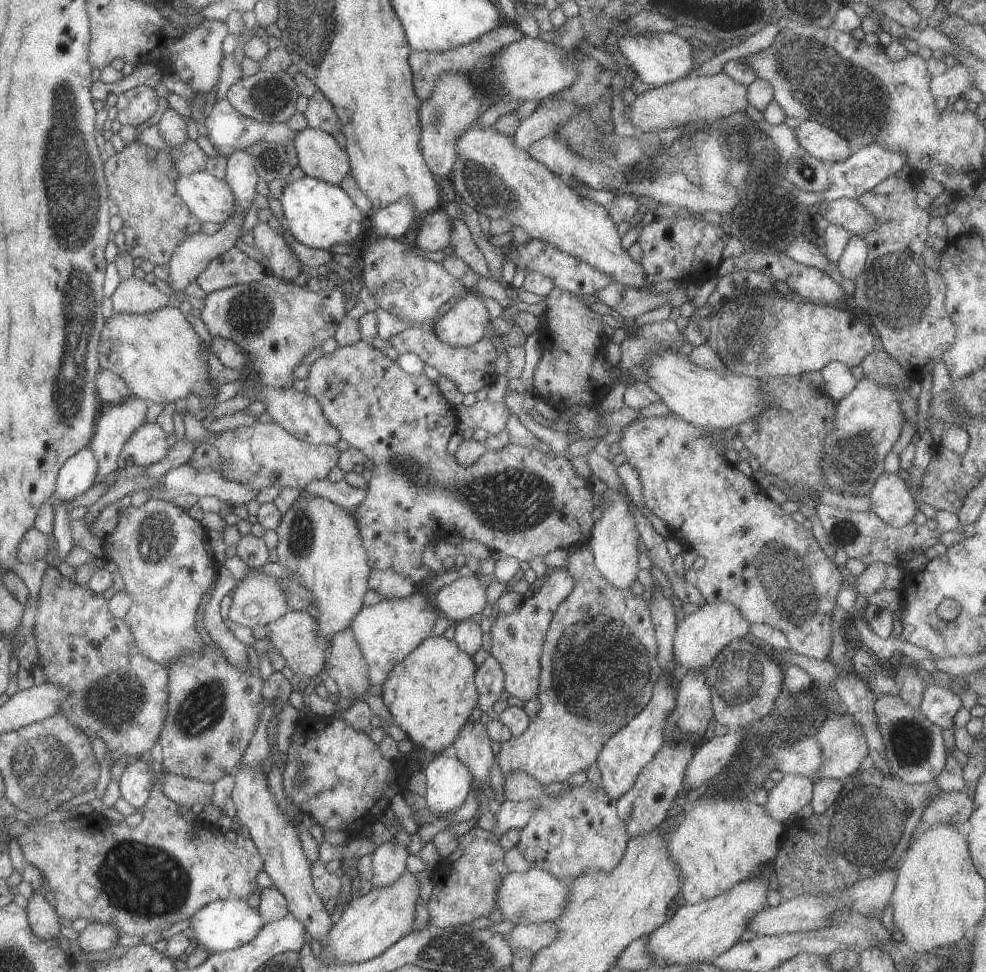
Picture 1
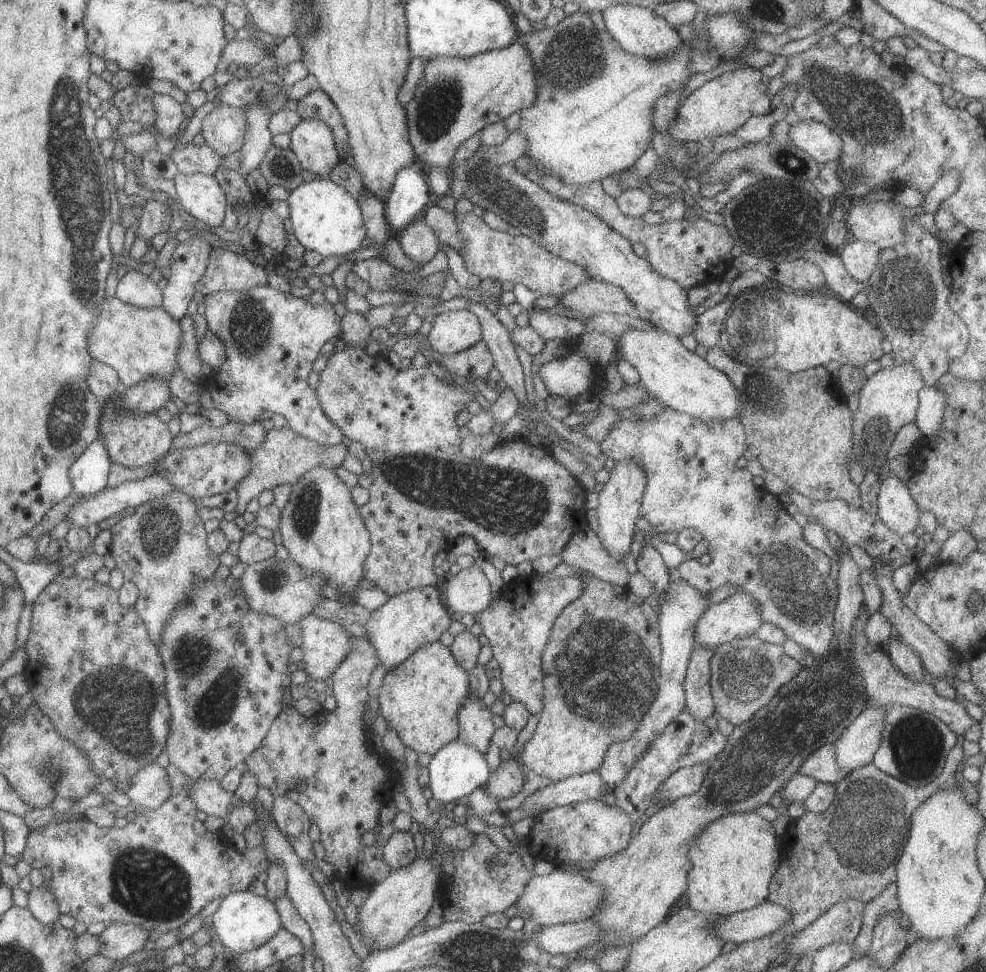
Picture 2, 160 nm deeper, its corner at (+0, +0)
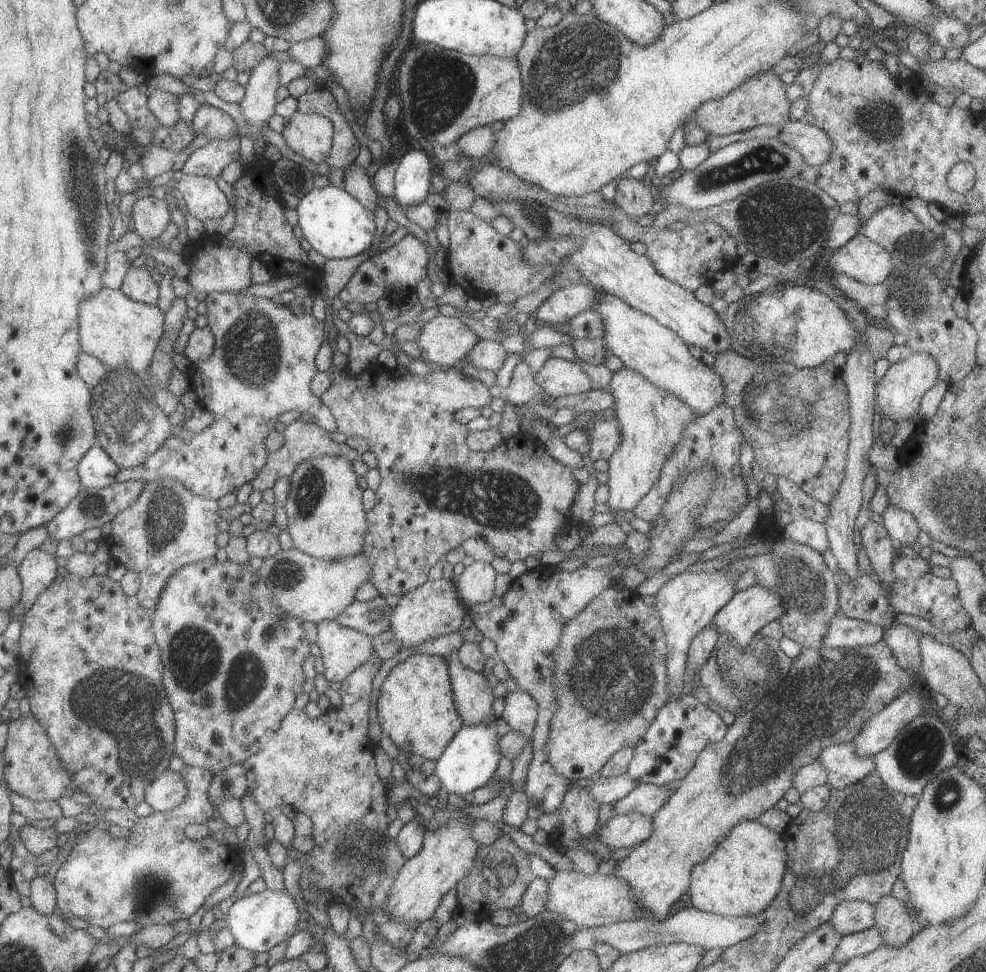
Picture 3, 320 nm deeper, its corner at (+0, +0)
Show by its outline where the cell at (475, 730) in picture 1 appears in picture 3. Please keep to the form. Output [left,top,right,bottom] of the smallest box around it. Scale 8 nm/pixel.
[446,652,496,725]

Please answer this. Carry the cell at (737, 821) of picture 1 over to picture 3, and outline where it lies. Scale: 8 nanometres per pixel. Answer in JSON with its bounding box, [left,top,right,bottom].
[690,821,787,917]

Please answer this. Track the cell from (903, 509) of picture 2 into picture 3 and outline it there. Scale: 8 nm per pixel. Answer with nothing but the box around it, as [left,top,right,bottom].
[882,502,921,545]

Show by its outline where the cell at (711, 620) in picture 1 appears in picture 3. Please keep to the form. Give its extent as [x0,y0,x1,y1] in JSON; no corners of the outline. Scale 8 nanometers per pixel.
[710,583,783,647]

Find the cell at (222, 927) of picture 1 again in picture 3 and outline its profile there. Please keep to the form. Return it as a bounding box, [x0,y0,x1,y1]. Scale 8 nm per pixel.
[226,889,301,953]

